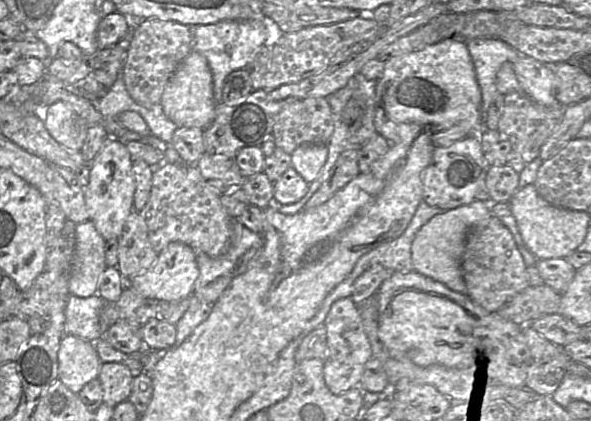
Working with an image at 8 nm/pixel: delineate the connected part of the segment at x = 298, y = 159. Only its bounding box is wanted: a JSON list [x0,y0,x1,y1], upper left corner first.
[290,144,328,184]

